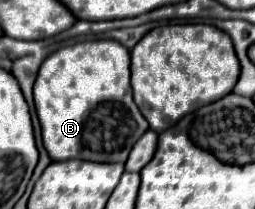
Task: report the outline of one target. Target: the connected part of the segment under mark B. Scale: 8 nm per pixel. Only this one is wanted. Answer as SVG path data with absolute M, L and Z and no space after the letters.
M111 39L83 41L71 47L63 47L49 55L43 67L39 69L33 95L37 117L43 129L43 145L53 161L83 159L97 163L125 163L131 147L149 129L149 123L133 101L129 85L129 51L121 43Z

